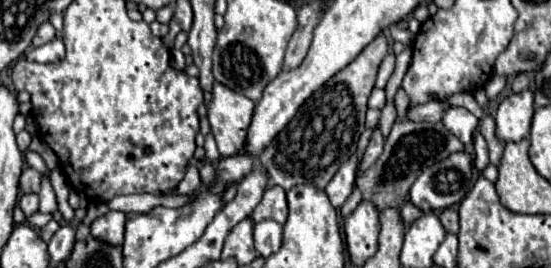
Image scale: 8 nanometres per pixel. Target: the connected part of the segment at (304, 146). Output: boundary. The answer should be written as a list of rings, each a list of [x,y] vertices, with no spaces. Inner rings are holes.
[[[379,35],[345,69],[333,75],[299,107],[285,129],[259,155],[261,165],[269,169],[269,185],[281,185],[285,193],[293,189],[293,185],[325,189],[337,169],[355,155],[359,135],[365,129],[367,99],[375,87],[377,69],[387,51],[389,43],[385,35]]]

